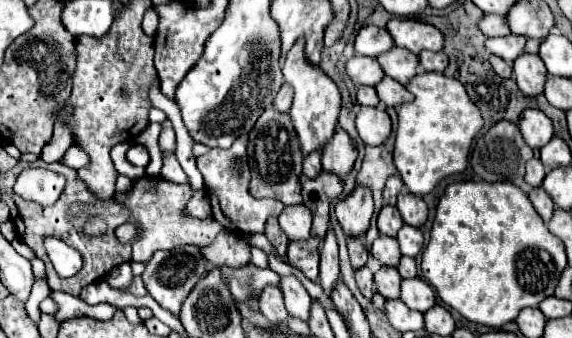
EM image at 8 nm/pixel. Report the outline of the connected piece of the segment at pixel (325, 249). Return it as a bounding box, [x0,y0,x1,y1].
[319,228,339,296]

